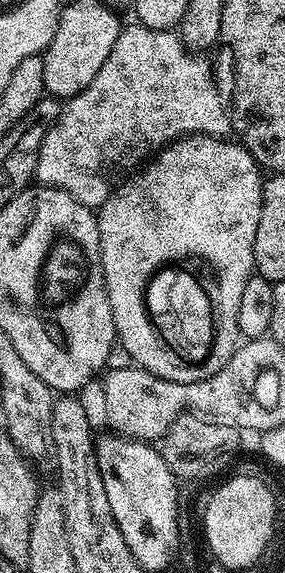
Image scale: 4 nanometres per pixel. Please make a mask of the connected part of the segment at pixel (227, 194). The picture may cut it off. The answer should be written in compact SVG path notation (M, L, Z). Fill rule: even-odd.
M203 133L179 138L144 162L143 167L138 168L132 175L126 176L114 188L113 194L96 210L103 279L107 295L111 299L111 315L115 319L117 341L127 347L136 368L145 369L159 379L184 385L199 383L199 379L215 375L215 371L219 371L219 367L227 367L227 359L235 355L242 340L237 322L239 299L243 296L247 279L255 273L253 248L255 231L259 227L263 173L244 145L236 140L229 140L206 137ZM180 257L202 257L217 272L217 289L221 292L219 335L214 336L206 357L196 363L185 361L162 339L159 331L153 328L153 321L145 303L145 291L153 274L170 263L180 262L177 261Z

